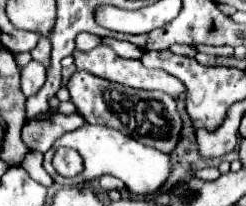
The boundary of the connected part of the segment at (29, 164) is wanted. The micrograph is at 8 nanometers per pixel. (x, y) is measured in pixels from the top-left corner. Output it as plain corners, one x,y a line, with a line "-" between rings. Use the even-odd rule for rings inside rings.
29,152
25,156
21,166
29,173
31,178
45,187
53,185
53,179
43,168
43,154
41,152

